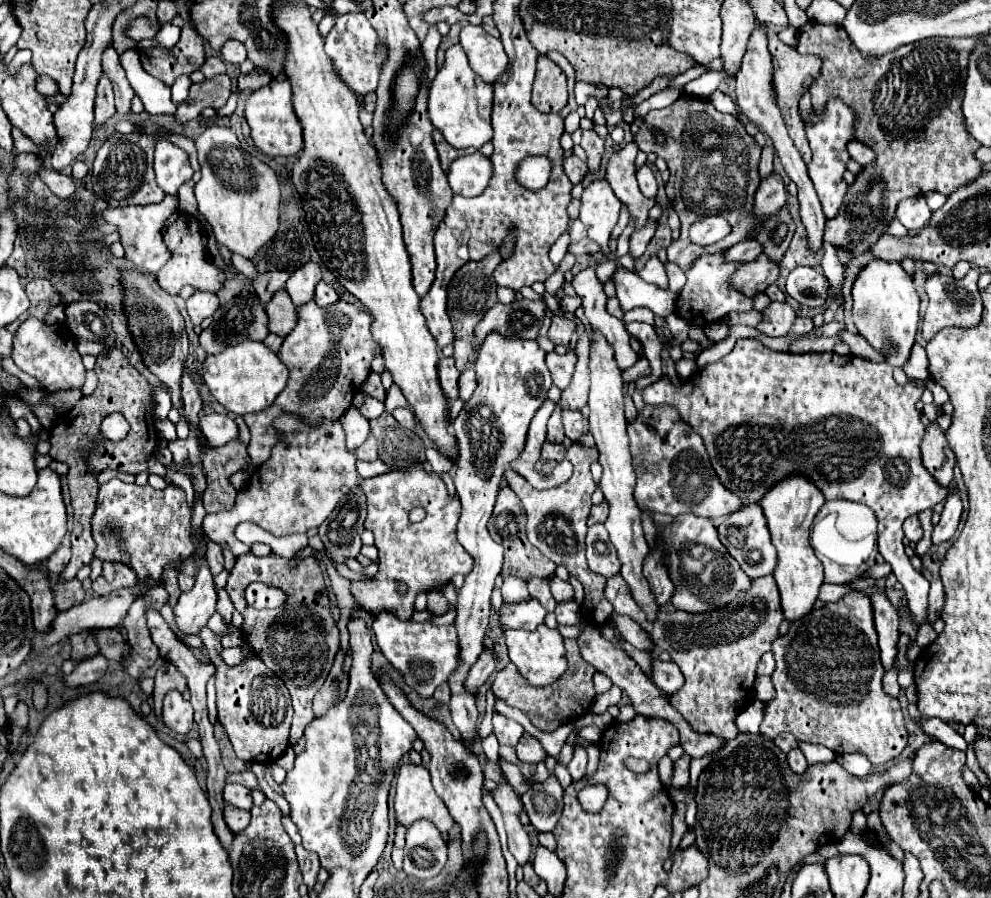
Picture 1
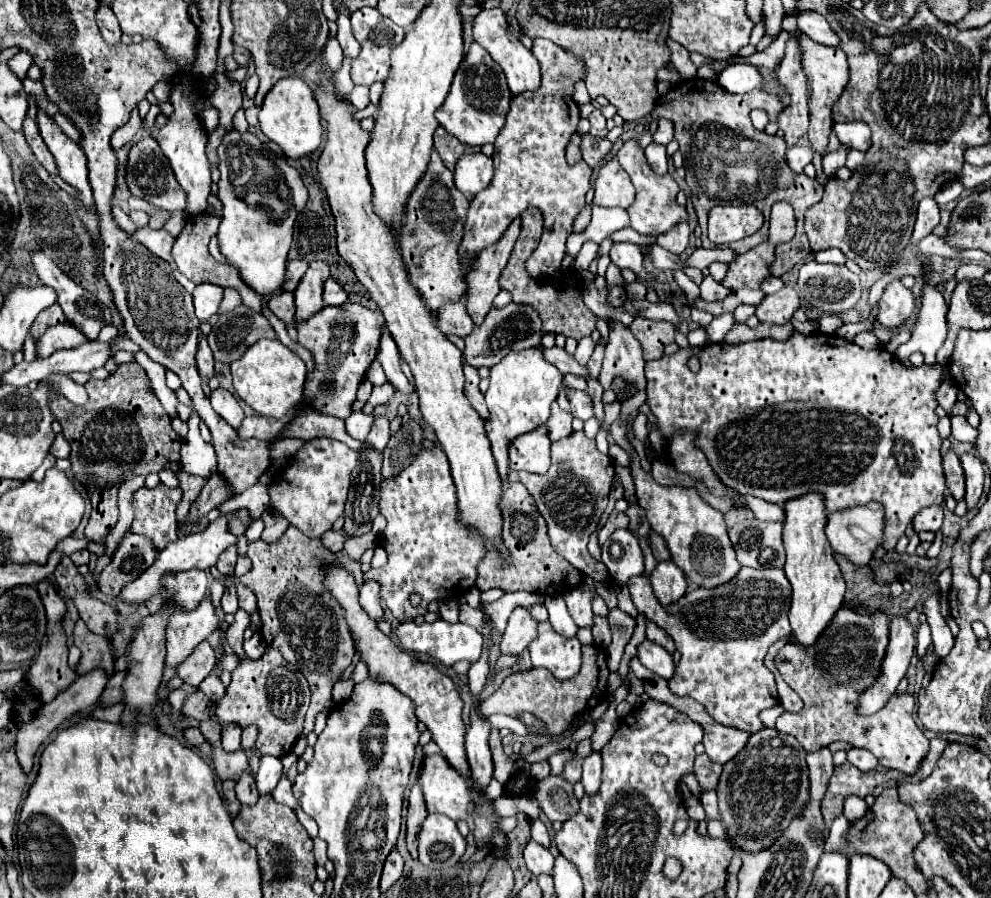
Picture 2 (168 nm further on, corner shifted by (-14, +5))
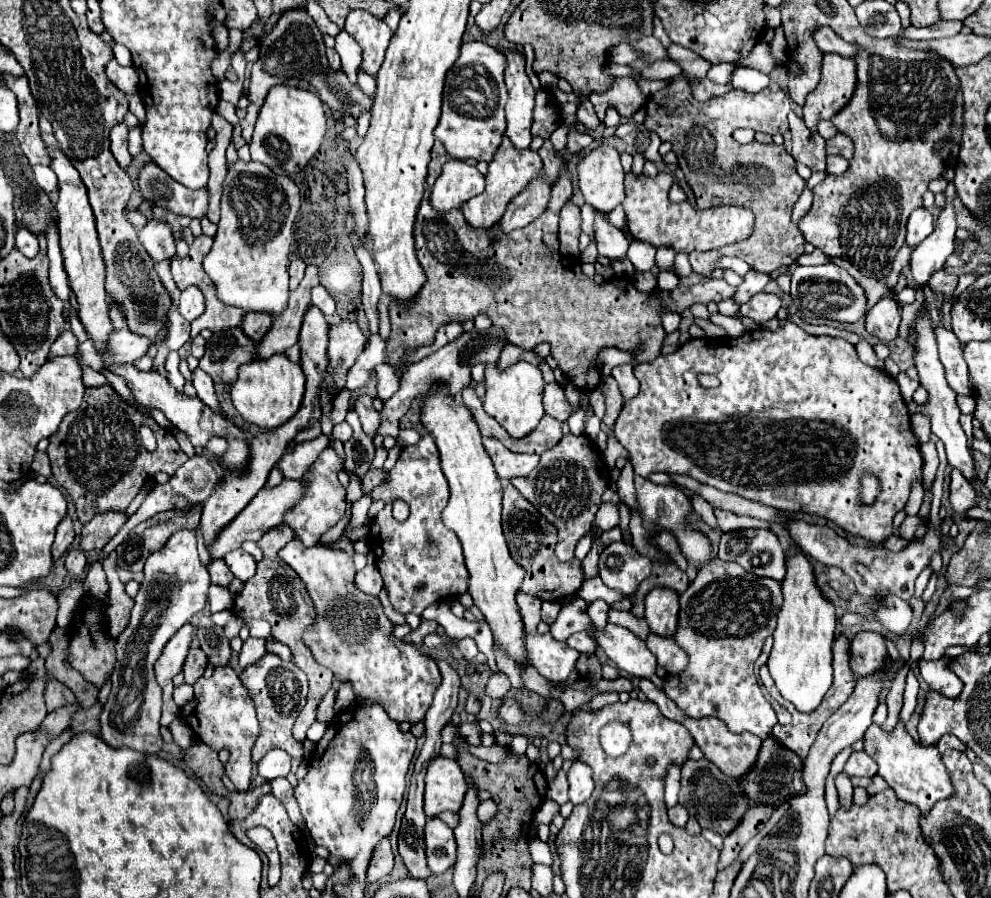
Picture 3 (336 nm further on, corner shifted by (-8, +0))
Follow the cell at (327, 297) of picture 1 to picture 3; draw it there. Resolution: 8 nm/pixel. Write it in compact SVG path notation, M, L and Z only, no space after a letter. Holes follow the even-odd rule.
M321 285L313 287L313 289L311 289L311 301L313 301L315 307L319 307L319 309L323 311L323 315L327 315L327 317L335 315L335 301L333 301L333 297L327 293L325 287L321 287Z

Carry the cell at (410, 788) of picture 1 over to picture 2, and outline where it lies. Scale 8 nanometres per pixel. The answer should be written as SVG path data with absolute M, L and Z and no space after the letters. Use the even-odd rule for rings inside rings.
M441 754L425 758L421 786L429 812L445 814L455 822L467 820L471 810L467 780L455 768L451 768Z

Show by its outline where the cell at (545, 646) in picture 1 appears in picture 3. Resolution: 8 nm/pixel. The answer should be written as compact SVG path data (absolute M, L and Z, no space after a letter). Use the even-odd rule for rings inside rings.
M551 633L527 635L525 647L529 665L535 667L545 679L553 683L565 681L569 673L575 669L575 663L581 655L579 651L567 647L567 643L553 639Z

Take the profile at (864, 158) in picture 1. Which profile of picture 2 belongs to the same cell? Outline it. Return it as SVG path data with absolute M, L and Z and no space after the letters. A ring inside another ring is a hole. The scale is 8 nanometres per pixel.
M845 122L833 124L833 132L841 144L847 144L855 150L867 152L871 148L871 130L863 122Z

